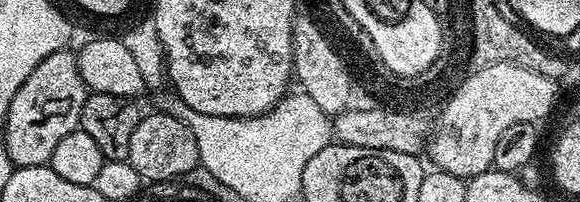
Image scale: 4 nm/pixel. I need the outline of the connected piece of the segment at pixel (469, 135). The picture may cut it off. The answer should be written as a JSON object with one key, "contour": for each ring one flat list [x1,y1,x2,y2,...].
{"contour":[[515,64,488,66,472,73,456,90,447,117,443,117,437,141,440,147,428,155,434,162,433,167,463,178,491,171,500,134,504,134,508,126,542,122,558,100,558,84,557,79]]}

